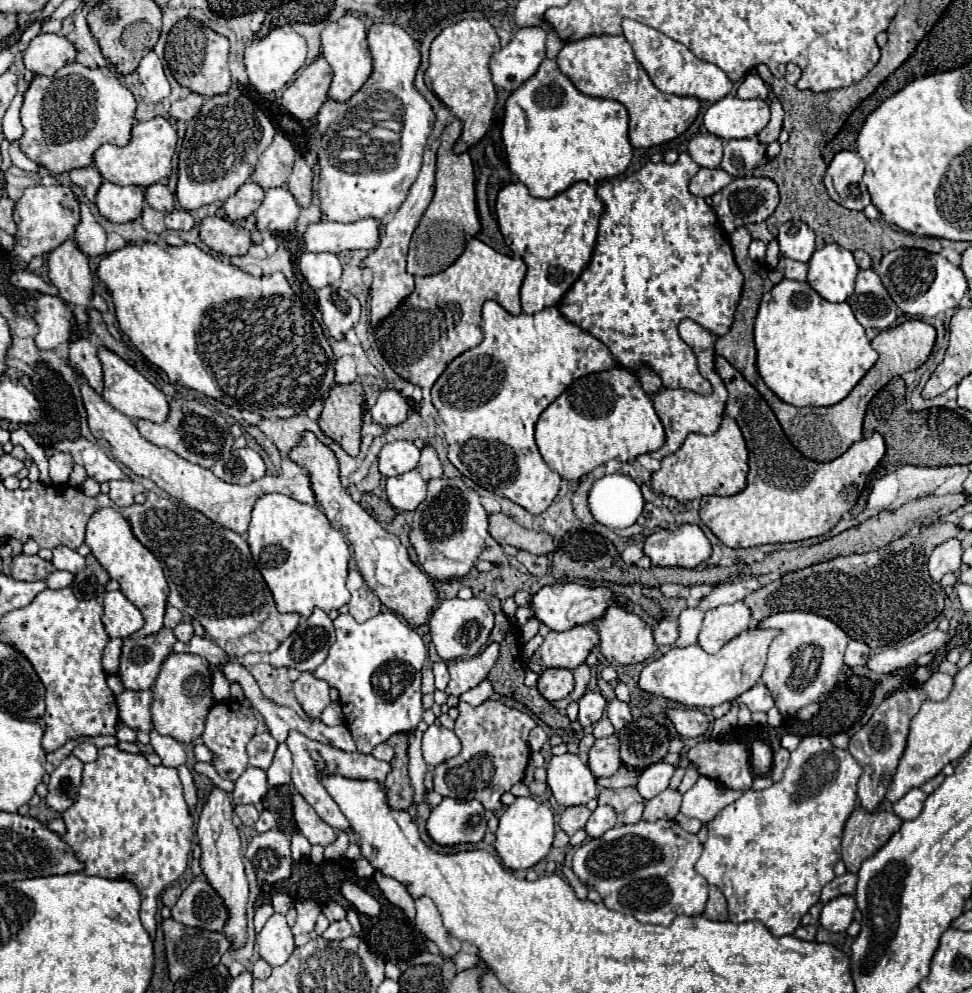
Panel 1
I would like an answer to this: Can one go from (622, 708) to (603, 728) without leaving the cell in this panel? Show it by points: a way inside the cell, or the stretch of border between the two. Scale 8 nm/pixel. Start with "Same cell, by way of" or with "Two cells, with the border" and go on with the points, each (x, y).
Two cells, with the border (605, 715), (608, 716), (608, 718), (611, 720), (611, 723), (613, 724), (613, 727), (615, 728), (616, 732)

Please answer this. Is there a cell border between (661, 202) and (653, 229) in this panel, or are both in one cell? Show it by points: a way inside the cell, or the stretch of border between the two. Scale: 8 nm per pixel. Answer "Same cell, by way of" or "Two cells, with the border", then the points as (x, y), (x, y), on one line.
Same cell, by way of (652, 218), (647, 224)

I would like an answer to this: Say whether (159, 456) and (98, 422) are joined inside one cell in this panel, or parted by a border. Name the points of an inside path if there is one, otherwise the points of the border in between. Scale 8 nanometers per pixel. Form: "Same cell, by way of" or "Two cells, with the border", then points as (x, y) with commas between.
Same cell, by way of (127, 439)

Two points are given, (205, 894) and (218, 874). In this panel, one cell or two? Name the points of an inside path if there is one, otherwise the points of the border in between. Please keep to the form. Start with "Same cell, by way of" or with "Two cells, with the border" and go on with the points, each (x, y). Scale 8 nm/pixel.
Two cells, with the border (204, 878), (221, 895), (223, 903), (225, 903), (225, 907), (228, 909), (229, 920), (223, 932)

